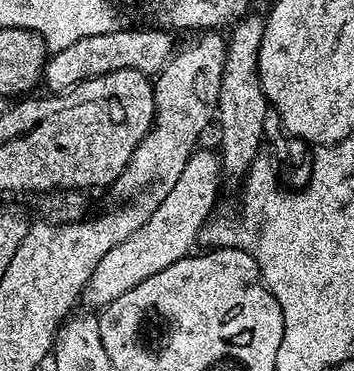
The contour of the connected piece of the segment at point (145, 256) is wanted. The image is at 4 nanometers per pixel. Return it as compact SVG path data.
M204 147L194 150L183 169L183 174L179 175L178 182L168 192L163 203L152 212L147 223L143 223L130 238L116 244L103 255L81 292L80 302L93 309L105 308L143 279L158 274L179 258L188 256L192 250L190 248L200 236L202 226L214 212L212 209L217 199L219 175L221 176L221 168L218 154Z

